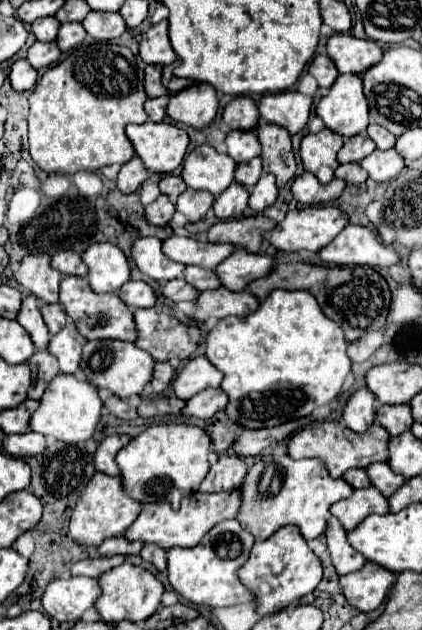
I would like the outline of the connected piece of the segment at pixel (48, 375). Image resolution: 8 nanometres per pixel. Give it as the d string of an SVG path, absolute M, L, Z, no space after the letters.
M46 350L36 352L34 360L36 360L36 374L34 374L34 382L28 390L28 398L40 400L46 384L50 384L54 374L58 374L58 360L54 360L54 356L50 356L50 352L46 352Z

